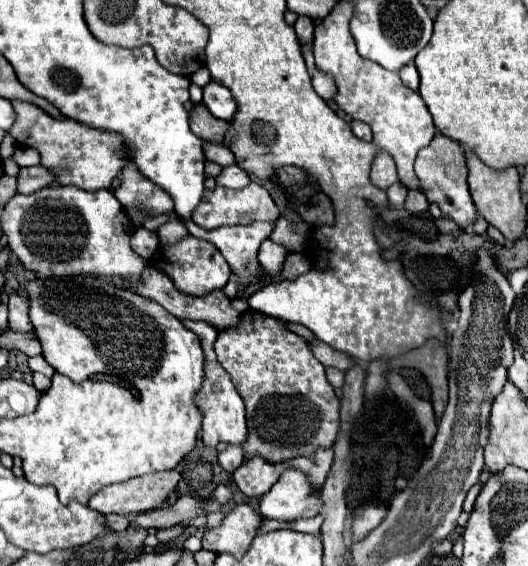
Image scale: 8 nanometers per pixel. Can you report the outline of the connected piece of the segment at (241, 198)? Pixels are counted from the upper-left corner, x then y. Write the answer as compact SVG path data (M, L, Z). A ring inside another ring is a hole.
M250 182L246 188L240 188L240 190L232 190L232 188L218 184L214 190L204 192L204 198L192 212L192 222L196 222L204 230L214 230L218 226L232 226L232 224L248 224L254 220L266 220L266 222L274 220L276 222L278 218L280 218L278 208L270 192L258 182Z

